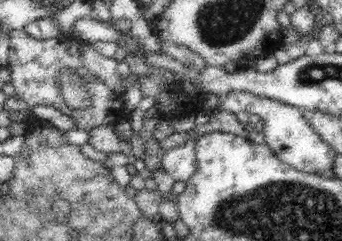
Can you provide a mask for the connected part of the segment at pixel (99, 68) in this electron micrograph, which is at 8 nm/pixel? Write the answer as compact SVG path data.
M84 42L80 46L81 63L99 80L116 91L127 91L130 87L131 77L122 80L116 72L117 61L114 58L106 58L95 49L92 44Z

